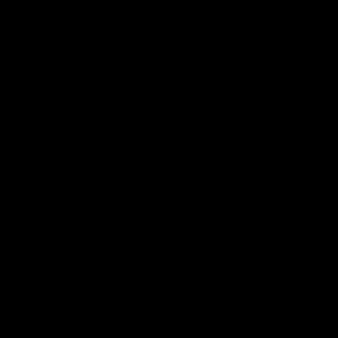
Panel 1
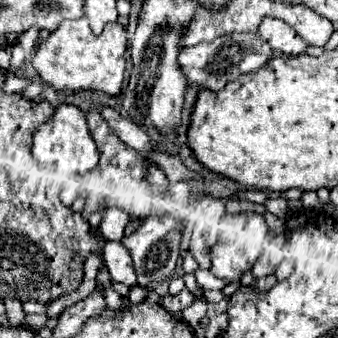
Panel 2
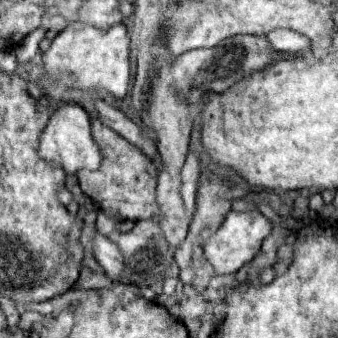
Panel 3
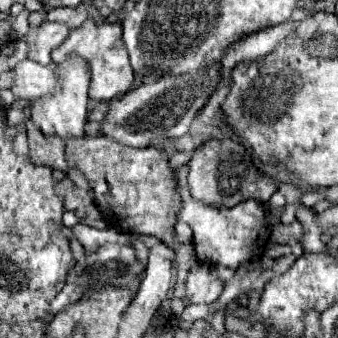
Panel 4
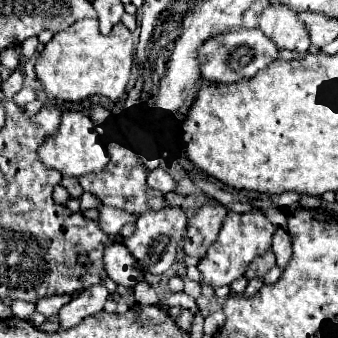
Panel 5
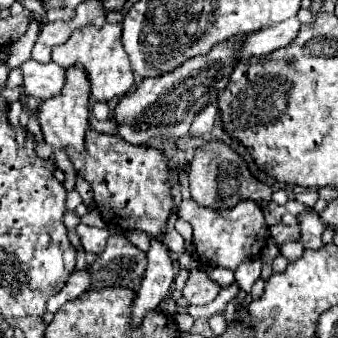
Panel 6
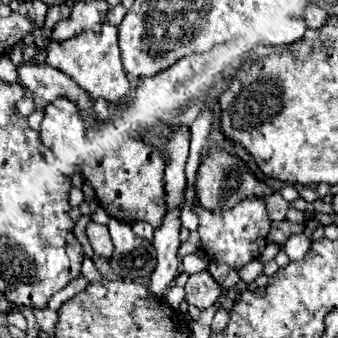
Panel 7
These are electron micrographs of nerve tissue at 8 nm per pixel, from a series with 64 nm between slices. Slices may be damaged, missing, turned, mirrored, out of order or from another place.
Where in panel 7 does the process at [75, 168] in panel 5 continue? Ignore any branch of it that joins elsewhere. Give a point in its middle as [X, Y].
[62, 129]

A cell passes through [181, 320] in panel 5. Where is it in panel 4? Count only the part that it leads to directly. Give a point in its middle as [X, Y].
[202, 287]

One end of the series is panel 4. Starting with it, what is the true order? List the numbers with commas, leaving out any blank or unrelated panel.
4, 6, 7, 3, 2, 5

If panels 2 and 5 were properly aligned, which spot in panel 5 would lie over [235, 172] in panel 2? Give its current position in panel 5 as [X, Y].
[240, 174]

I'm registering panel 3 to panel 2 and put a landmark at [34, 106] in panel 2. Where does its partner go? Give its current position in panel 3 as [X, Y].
[39, 108]

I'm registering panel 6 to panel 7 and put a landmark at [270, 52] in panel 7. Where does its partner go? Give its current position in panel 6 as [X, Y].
[266, 56]

